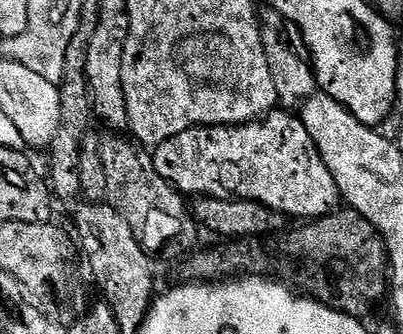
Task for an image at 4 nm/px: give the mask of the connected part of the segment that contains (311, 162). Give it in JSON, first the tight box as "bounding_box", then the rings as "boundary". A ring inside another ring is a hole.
{"bounding_box":[152,108,340,220],"boundary":[[[281,108],[241,126],[193,126],[160,143],[152,157],[156,172],[186,196],[252,200],[285,214],[290,220],[317,220],[340,206],[336,180],[332,180],[332,172],[328,172],[318,150],[314,149],[314,141],[308,136],[301,117]]]}

